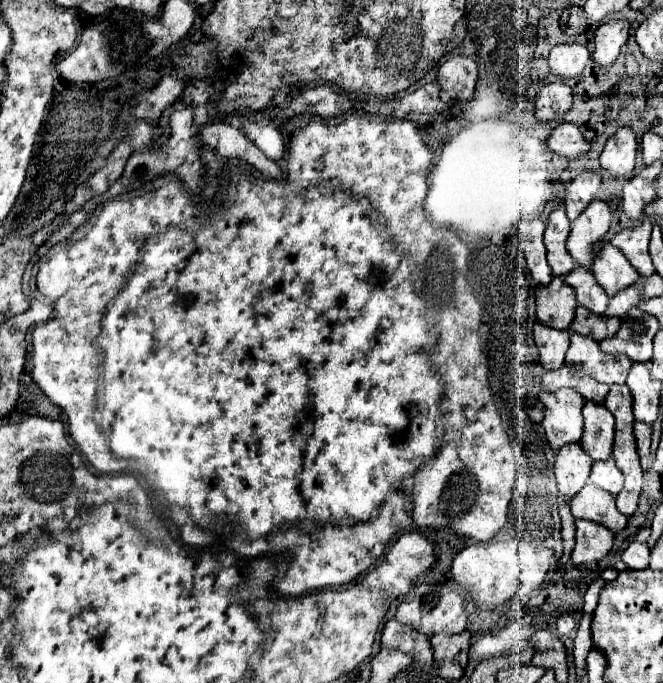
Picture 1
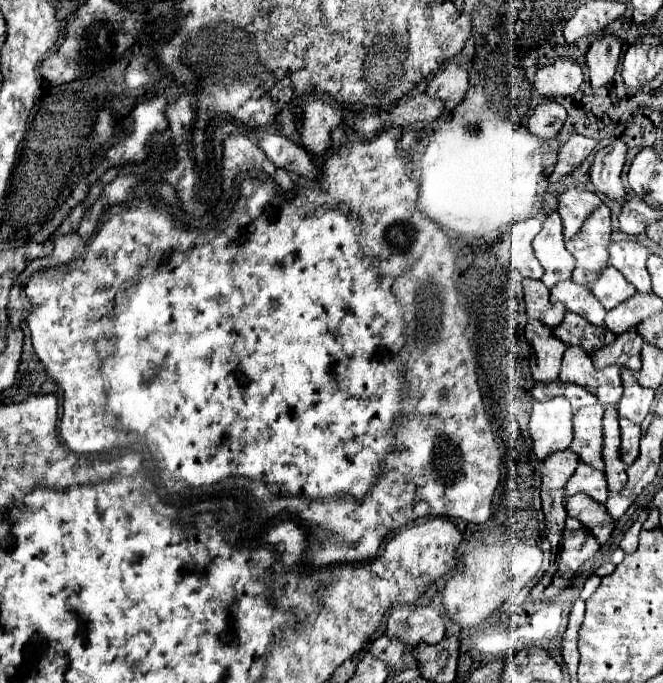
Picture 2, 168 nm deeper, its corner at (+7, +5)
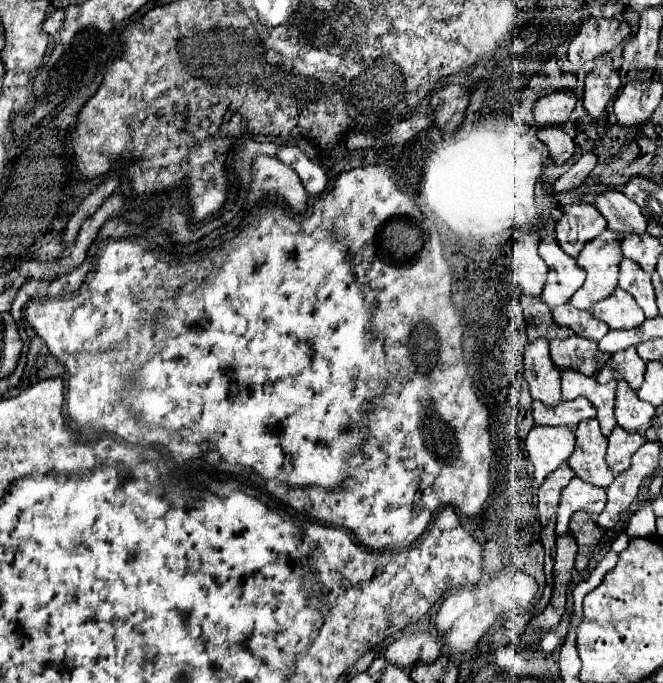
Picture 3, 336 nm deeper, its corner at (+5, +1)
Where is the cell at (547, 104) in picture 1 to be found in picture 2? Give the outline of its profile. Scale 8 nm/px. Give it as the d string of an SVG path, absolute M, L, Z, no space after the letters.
M545 99L529 117L529 131L539 139L555 139L565 123L565 109L555 99Z

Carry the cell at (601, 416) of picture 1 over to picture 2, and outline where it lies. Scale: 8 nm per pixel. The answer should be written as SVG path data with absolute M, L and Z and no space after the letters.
M597 403L593 407L583 407L573 417L573 429L575 437L571 443L571 451L579 455L581 463L591 465L593 469L603 469L603 407Z

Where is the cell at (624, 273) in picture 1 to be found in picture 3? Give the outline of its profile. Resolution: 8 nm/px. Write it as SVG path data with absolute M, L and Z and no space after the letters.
M617 287L607 299L597 301L593 315L597 319L603 319L609 329L633 329L639 327L639 323L643 323L645 319L641 307L621 287Z

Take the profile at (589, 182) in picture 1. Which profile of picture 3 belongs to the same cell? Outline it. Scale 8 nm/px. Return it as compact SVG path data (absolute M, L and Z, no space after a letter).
M573 203L563 209L563 217L557 221L555 235L563 251L577 257L587 241L599 235L607 227L603 215L591 203Z

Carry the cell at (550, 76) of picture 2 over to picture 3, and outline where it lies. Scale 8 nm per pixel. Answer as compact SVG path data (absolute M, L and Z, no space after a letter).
M553 89L547 95L543 95L535 103L535 119L539 127L547 125L561 125L569 119L573 107L575 107L575 93L571 89Z

